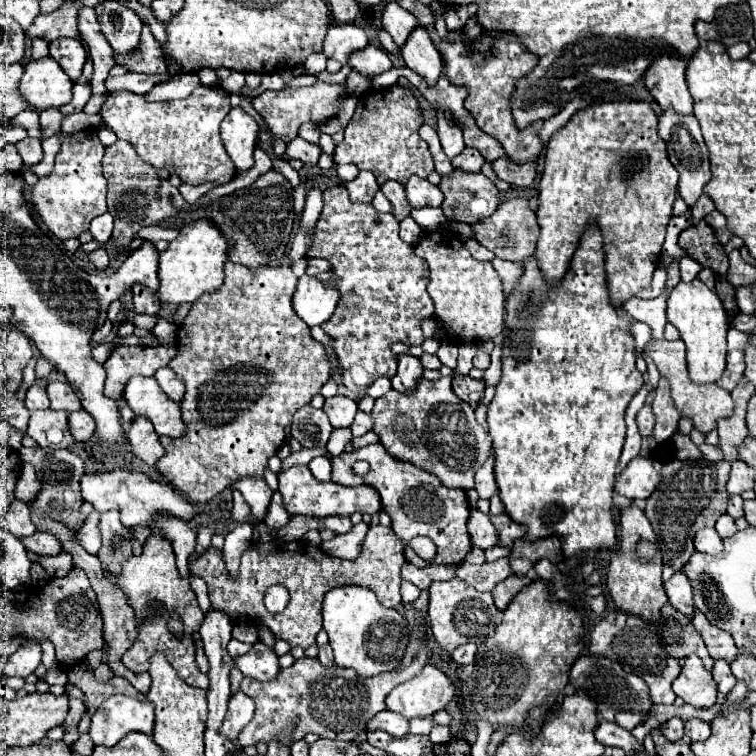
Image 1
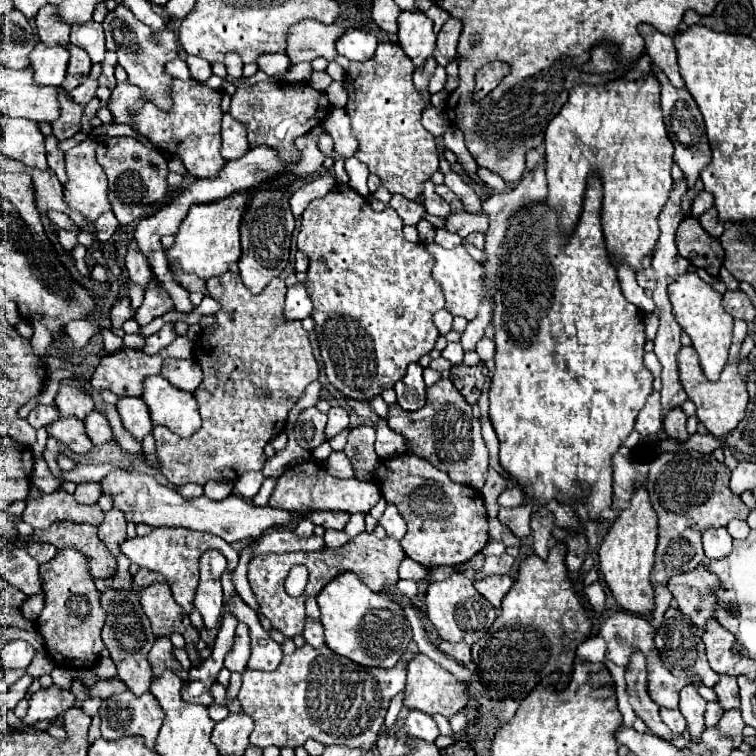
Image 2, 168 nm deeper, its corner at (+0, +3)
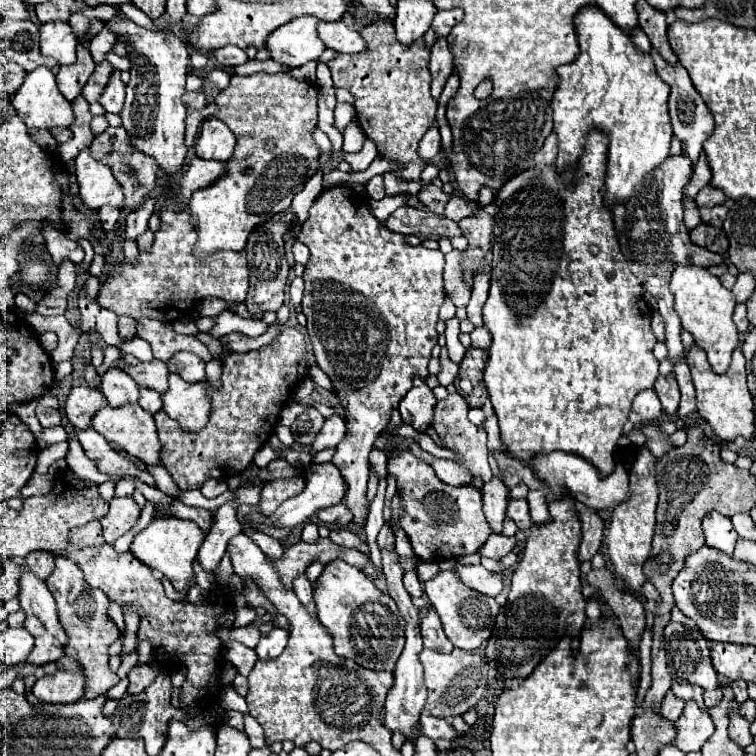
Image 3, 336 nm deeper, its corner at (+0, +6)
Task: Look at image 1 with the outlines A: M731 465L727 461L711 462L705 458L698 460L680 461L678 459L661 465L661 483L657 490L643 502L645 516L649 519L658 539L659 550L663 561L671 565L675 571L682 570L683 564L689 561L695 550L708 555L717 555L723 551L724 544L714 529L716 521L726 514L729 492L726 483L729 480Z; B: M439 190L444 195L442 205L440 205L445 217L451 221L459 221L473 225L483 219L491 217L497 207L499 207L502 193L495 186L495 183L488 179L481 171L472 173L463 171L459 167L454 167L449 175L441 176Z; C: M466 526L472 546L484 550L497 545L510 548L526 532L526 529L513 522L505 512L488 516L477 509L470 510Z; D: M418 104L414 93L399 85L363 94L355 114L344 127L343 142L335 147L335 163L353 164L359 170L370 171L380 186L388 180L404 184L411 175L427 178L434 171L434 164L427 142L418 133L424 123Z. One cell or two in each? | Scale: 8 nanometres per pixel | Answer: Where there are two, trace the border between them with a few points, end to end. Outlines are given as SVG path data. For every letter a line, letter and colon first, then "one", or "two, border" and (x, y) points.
A: two, border (713, 528), (703, 527), (694, 535), (693, 545), (695, 549)
B: one
C: two, border (490, 516), (489, 520), (496, 531), (498, 544)
D: one

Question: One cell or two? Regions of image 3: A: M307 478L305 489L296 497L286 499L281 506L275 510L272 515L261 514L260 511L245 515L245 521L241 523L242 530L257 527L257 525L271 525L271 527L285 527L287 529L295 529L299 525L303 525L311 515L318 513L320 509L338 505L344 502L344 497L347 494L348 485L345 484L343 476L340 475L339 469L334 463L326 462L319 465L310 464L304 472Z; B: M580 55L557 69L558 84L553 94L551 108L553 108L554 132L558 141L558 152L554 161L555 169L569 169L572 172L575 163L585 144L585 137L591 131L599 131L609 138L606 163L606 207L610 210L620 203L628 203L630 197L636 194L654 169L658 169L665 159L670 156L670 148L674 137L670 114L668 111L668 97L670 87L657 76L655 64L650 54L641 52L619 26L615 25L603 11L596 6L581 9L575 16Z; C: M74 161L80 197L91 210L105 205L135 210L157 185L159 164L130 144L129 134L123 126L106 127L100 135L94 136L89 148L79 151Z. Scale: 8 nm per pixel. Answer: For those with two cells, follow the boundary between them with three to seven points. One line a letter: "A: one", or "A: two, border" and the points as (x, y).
A: one
B: one
C: two, border (89, 148), (90, 153), (95, 158), (110, 168), (112, 176), (121, 187), (124, 206)

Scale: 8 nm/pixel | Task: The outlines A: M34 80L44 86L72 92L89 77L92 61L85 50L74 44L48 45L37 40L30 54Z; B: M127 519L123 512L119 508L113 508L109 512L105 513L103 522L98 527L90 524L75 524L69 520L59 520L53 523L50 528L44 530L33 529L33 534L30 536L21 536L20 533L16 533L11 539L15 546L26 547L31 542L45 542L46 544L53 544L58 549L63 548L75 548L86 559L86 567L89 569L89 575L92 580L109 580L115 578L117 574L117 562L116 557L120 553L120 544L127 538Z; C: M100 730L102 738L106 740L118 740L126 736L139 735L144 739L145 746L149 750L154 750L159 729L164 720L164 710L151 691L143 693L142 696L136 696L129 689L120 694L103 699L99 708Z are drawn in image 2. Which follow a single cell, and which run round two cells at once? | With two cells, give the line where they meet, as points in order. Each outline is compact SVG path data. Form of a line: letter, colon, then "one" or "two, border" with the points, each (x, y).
A: two, border (66, 44), (69, 59), (60, 87)
B: two, border (98, 527), (98, 539), (115, 557)
C: one

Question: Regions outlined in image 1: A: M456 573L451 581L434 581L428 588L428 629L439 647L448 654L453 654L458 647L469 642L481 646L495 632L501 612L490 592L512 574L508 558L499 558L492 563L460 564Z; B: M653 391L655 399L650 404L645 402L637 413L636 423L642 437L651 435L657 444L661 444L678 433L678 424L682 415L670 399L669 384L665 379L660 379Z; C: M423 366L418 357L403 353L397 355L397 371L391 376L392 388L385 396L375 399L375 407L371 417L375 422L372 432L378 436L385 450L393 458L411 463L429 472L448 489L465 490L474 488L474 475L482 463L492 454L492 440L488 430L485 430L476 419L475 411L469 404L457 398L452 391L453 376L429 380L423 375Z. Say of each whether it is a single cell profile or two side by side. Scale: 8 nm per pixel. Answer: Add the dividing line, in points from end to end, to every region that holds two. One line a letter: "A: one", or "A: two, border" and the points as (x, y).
A: two, border (456, 576), (462, 578), (478, 590), (489, 592)
B: two, border (650, 403), (655, 418), (651, 434)
C: two, border (421, 375), (410, 390), (401, 391), (391, 388)

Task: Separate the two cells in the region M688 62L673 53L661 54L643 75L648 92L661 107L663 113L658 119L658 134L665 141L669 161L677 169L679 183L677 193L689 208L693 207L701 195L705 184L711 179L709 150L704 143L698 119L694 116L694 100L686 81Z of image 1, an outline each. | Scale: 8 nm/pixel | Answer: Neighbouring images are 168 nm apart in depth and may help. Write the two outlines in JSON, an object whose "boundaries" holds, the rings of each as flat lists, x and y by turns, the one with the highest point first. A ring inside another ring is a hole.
{"boundaries":[[[667,52,655,59,643,75,648,92,663,112,673,110,679,116,694,115,694,100,686,81,687,64]],[[668,110,658,119,658,134,665,141,669,161,677,169,679,183,677,193,689,208,693,207,701,195,704,195,705,184,711,179,709,150,704,143,698,119,694,116,679,116]]]}

